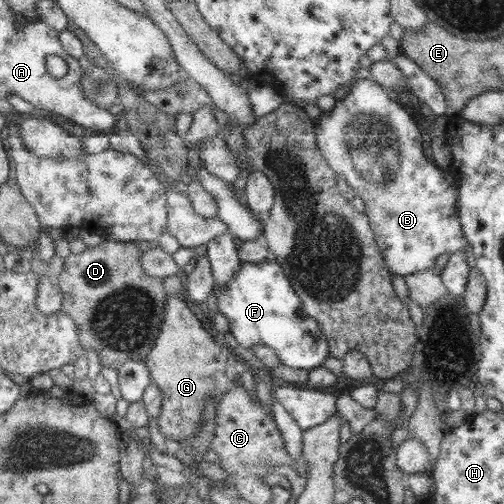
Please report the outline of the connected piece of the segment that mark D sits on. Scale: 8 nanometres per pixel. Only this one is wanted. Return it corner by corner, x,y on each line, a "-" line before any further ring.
110,240
99,246
89,247
82,254
72,252
65,259
59,281
65,294
63,311
76,320
84,349
99,353
103,368
108,366
119,371
126,361
148,360
152,349
155,348
155,340
158,340
164,328
169,296
162,278
148,274
144,268
143,252
136,244

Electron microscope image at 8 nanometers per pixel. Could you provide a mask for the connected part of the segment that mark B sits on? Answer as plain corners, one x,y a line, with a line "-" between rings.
372,78
358,79
355,81
350,94
348,94
346,98
336,102
334,108
330,112
323,112
323,116
317,118
314,122
317,139
316,143
318,144
318,149
322,151
322,155
326,158
328,165
334,170
337,179
339,177
344,177
348,186
356,190
356,196
359,196
364,201
366,216
370,218
369,223
372,233
374,234
377,246
379,247
380,253
382,253
384,262
386,266
388,266
391,275
394,274
394,276
404,278
404,276
414,274
414,272
430,271
436,266
436,258
438,258
438,256
466,251
469,243
463,236
459,214
456,210
456,199
459,197
457,185
452,185
446,180
445,169
432,164
432,162
426,158
422,149
422,132
418,130
415,120
404,110
392,92
383,88

